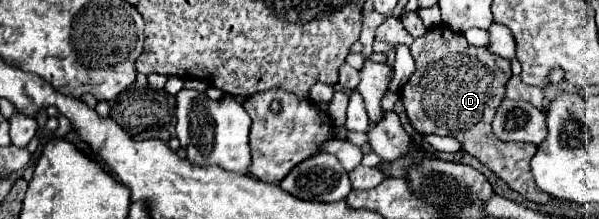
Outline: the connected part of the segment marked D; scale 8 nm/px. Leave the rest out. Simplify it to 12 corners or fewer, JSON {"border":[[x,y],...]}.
{"border":[[397,17],[375,39],[411,49],[403,87],[419,133],[455,137],[521,197],[547,203],[537,147],[491,129],[509,59],[435,25]]}

